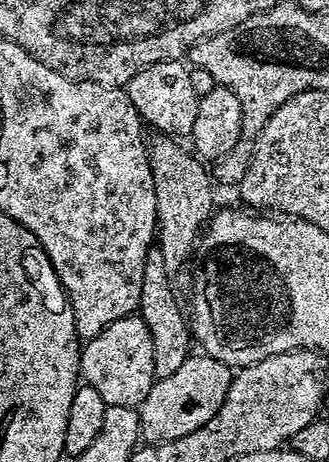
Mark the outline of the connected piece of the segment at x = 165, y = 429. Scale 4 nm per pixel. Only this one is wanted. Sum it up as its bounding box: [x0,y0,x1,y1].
[137,353,234,444]

